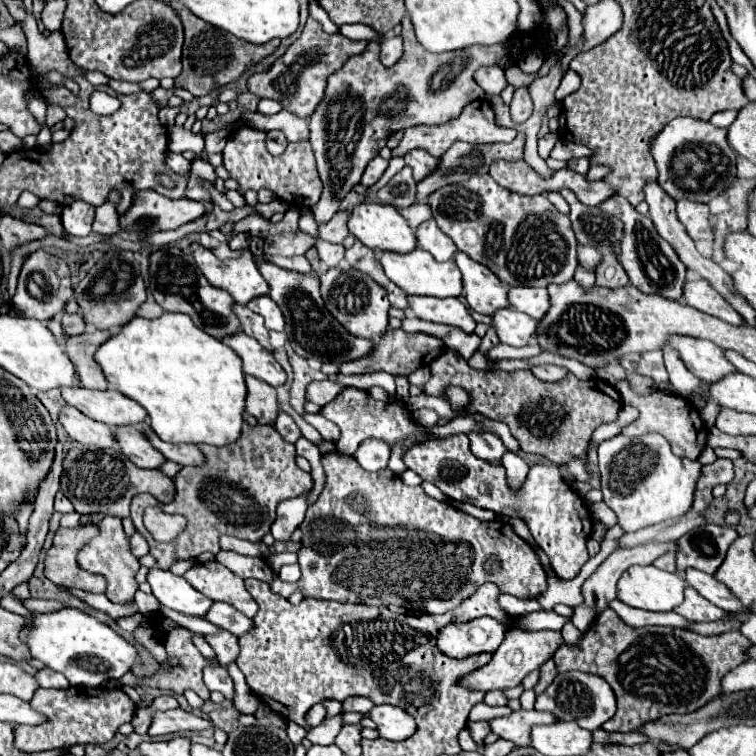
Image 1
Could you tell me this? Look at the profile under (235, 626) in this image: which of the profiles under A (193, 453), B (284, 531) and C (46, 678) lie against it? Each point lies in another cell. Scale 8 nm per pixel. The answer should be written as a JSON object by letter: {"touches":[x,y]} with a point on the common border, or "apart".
{"A":"apart","B":"apart","C":"apart"}

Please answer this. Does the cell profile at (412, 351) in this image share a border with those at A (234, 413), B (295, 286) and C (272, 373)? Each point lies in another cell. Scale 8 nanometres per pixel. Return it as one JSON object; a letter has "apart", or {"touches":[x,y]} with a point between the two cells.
{"A":"apart","B":{"touches":[359,356]},"C":"apart"}

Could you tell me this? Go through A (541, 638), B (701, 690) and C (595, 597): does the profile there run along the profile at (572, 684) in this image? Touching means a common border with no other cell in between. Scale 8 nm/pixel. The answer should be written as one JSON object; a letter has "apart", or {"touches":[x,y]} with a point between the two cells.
{"A":"apart","B":{"touches":[604,680]},"C":"apart"}

